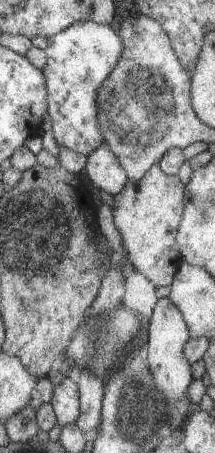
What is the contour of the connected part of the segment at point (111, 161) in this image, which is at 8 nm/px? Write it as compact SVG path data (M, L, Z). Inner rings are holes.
M107 144L86 157L84 173L101 192L118 195L129 183L126 172Z

